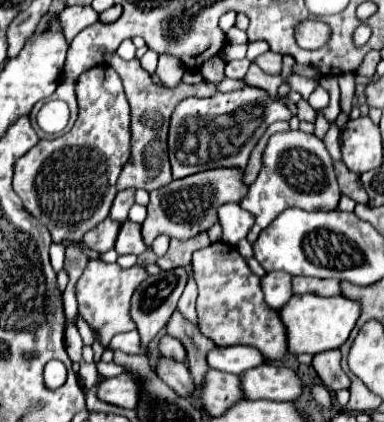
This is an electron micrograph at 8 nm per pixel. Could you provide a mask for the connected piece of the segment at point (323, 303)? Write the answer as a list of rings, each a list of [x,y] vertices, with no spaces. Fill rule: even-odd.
[[[294,295],[286,307],[278,309],[278,315],[286,327],[288,337],[288,353],[322,353],[330,349],[338,349],[350,335],[354,323],[360,317],[360,305],[342,295],[336,297],[316,297],[316,295]]]

